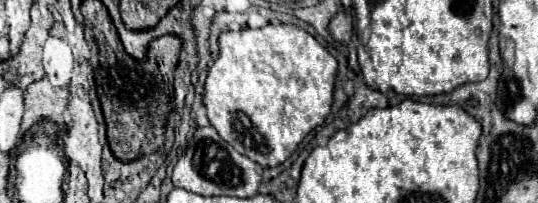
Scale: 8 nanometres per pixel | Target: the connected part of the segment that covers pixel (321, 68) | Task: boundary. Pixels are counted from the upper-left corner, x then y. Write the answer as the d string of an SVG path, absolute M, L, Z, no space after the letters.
M279 24L265 28L247 28L241 32L221 32L219 58L207 72L203 102L211 126L239 154L251 158L263 168L283 164L301 144L301 140L319 124L325 122L333 104L333 82L337 60L305 30Z

